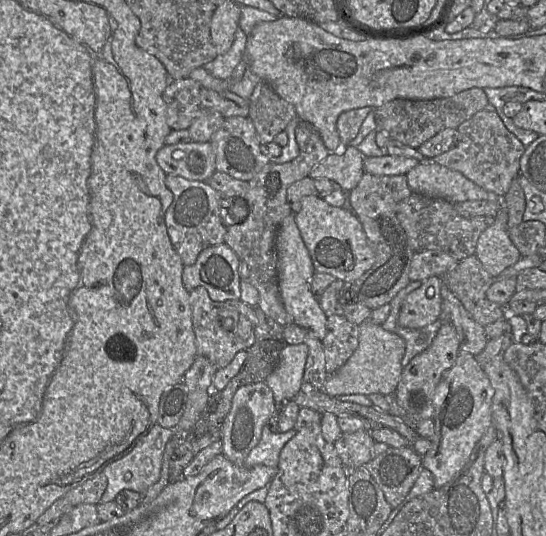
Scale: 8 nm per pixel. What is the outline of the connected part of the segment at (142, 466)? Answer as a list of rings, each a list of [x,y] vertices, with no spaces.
[[[155,424],[126,456],[106,464],[100,473],[106,476],[107,486],[99,503],[114,501],[122,490],[132,490],[142,494],[156,483],[161,475],[163,452],[167,442],[173,436],[173,431],[173,429],[163,428]]]

